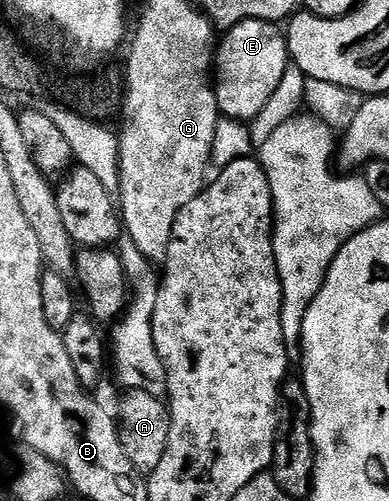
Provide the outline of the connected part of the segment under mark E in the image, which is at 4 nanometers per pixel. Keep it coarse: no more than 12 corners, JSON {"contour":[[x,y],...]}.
{"contour":[[274,22],[232,25],[216,49],[220,113],[249,122],[289,67]]}

